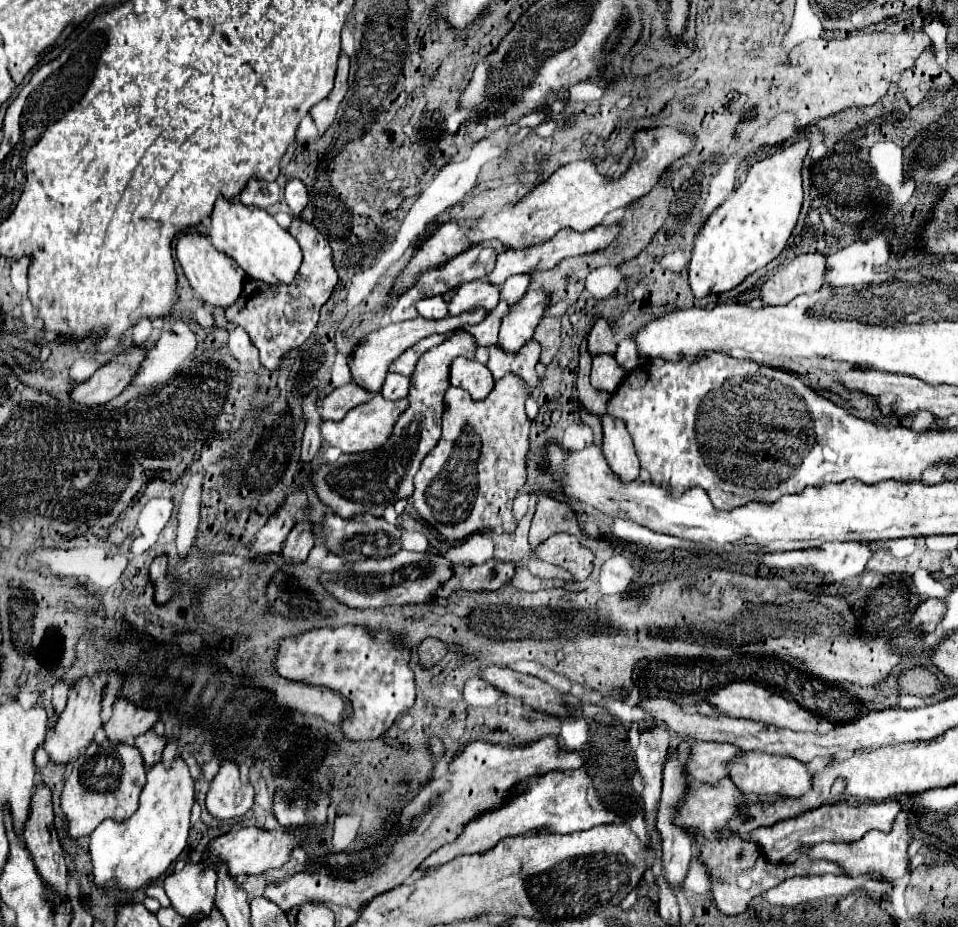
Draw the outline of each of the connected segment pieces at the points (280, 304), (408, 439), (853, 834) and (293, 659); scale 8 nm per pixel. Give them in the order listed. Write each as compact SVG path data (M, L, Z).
M293 221L289 233L299 241L301 251L303 251L303 263L295 281L291 281L289 285L275 287L275 285L267 285L263 281L247 277L239 301L231 305L229 309L225 309L229 323L235 323L249 333L251 341L259 349L261 363L269 371L275 371L279 367L287 351L299 347L311 337L319 321L319 309L333 293L339 279L335 263L333 263L331 247L313 225L303 223L303 221Z
M463 329L455 331L445 343L429 349L419 361L417 369L411 375L409 389L409 409L395 423L395 431L391 439L377 451L357 453L357 455L341 455L335 463L315 465L311 473L311 481L321 501L331 507L341 517L353 517L361 513L371 513L381 517L385 507L393 505L403 497L411 497L413 493L413 477L419 471L425 455L437 445L441 439L441 415L443 415L443 395L449 389L449 365L455 357L475 357L477 343L471 333Z
M895 799L881 801L881 803L871 801L871 803L859 803L859 805L851 805L847 801L839 801L839 803L831 803L831 805L825 803L817 809L799 813L797 817L777 821L771 827L757 827L747 837L753 837L753 841L765 853L767 861L777 863L777 861L783 861L787 855L791 855L793 851L797 851L801 845L817 845L823 841L851 843L851 841L859 841L867 831L873 831L873 829L889 833L889 829L893 827L893 821L901 809L903 809L903 805Z
M337 627L337 629L313 629L309 633L303 633L299 637L293 639L285 639L281 643L281 653L275 661L277 665L277 673L291 679L291 681L299 681L299 683L307 683L307 685L319 685L321 687L329 687L339 691L345 699L351 701L353 705L353 715L349 719L343 721L343 733L347 739L353 741L363 741L363 739L375 739L381 733L385 733L395 719L405 713L413 701L415 701L415 683L413 683L413 671L409 669L407 661L409 661L409 647L399 649L397 645L389 645L389 641L385 641L385 637L391 637L389 631L379 633L375 639L365 633L361 627Z

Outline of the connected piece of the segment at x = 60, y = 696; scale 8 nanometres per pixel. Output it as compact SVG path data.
M61 683L61 685L55 685L55 687L53 687L53 697L51 697L53 711L61 713L61 711L65 709L65 703L67 703L67 691L69 691L69 685L67 685L67 683Z

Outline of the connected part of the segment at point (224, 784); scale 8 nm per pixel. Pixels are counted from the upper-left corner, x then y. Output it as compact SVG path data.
M223 763L207 791L207 811L215 819L233 819L245 815L253 805L251 789L239 781L239 767Z

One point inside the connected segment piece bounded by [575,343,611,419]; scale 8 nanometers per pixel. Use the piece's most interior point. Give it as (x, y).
(590, 398)

